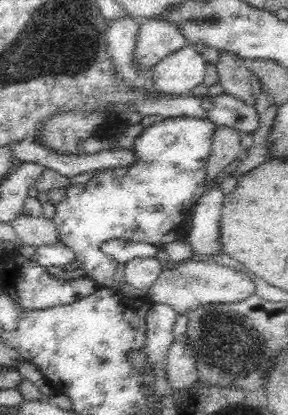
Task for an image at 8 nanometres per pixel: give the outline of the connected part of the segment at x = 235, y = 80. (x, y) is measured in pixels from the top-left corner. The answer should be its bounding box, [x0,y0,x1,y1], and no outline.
[217,54,255,105]

